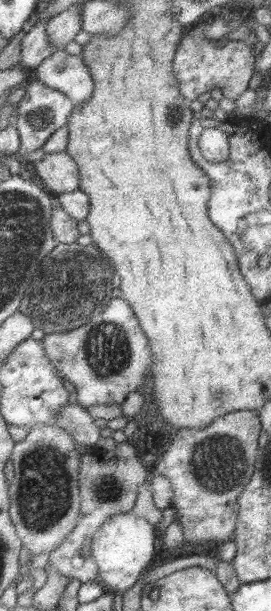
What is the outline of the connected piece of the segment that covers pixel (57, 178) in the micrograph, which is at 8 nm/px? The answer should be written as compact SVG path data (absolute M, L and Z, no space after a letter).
M67 151L45 154L34 168L36 179L56 195L81 189L80 166Z

